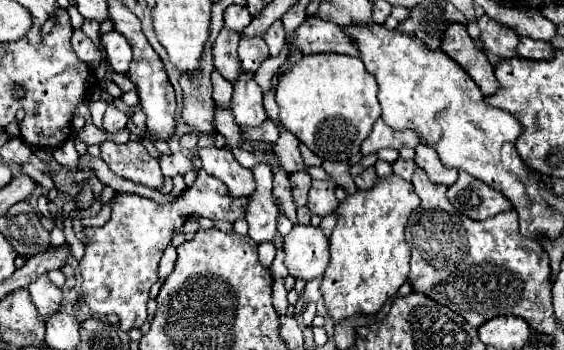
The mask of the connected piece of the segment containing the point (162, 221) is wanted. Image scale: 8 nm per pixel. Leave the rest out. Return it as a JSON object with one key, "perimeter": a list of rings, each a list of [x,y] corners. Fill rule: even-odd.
{"perimeter":[[[198,170],[192,188],[186,188],[176,200],[158,204],[150,198],[134,194],[114,194],[112,218],[102,228],[86,228],[88,244],[86,254],[80,260],[82,274],[82,298],[92,314],[106,316],[116,314],[120,318],[120,330],[140,328],[146,322],[148,290],[158,280],[158,262],[164,248],[170,244],[172,230],[182,226],[190,214],[206,216],[210,220],[236,222],[244,218],[246,198],[232,198],[226,186]],[[236,204],[236,206],[234,206]]]}

